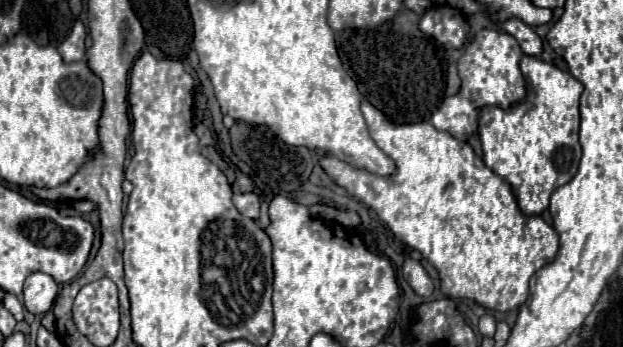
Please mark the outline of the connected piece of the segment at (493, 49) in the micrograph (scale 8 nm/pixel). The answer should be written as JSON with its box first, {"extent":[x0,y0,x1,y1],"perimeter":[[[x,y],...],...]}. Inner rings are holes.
{"extent":[431,28,527,142],"perimeter":[[[483,28],[475,34],[475,38],[465,46],[463,56],[459,58],[459,78],[461,90],[453,96],[447,96],[443,104],[431,118],[431,124],[437,130],[449,132],[453,138],[467,142],[471,136],[479,132],[479,110],[487,106],[497,106],[509,110],[521,104],[527,98],[527,86],[521,74],[521,58],[523,50],[519,42],[507,34],[505,30]]]}

